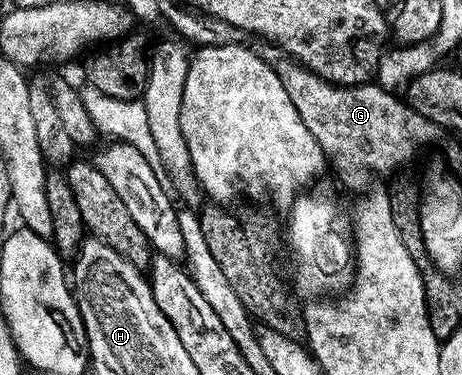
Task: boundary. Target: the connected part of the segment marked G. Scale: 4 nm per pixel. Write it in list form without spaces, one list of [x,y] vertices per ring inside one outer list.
[[[259,43],[254,51],[277,71],[277,79],[281,79],[281,87],[289,91],[289,99],[293,99],[293,107],[297,107],[301,121],[313,131],[313,139],[317,139],[333,169],[335,165],[343,177],[350,175],[351,165],[357,164],[359,157],[373,172],[391,173],[413,160],[418,149],[445,137],[440,125],[425,119],[425,115],[407,104],[402,96],[378,83],[335,85],[300,65],[276,45]]]

